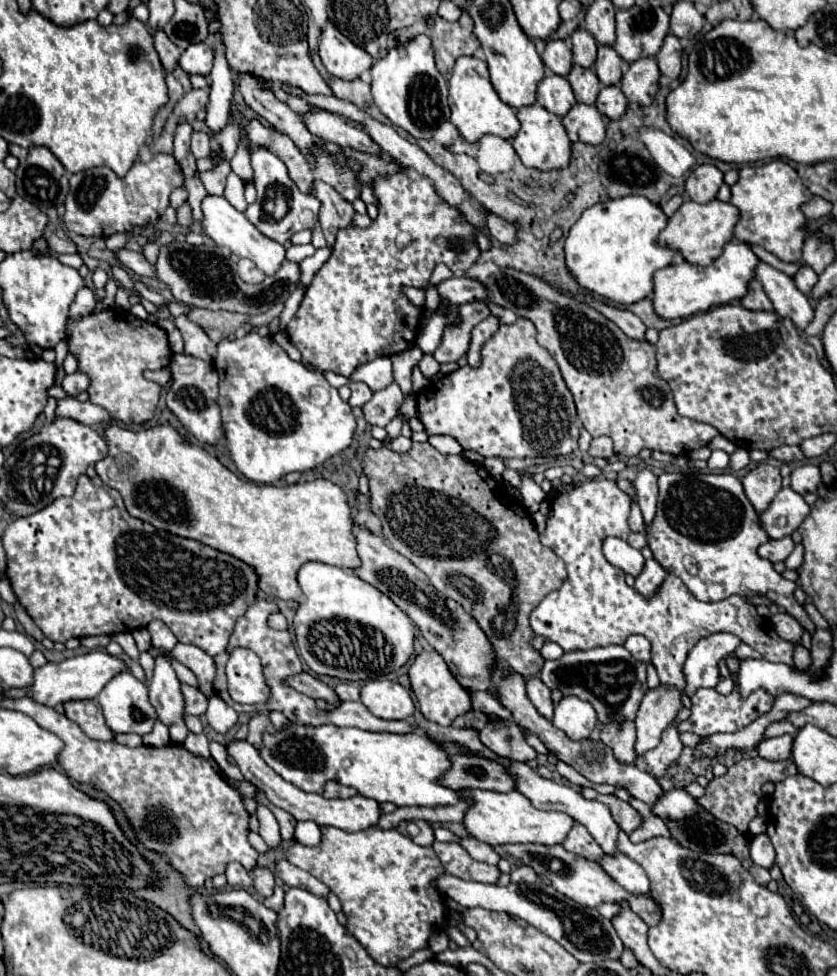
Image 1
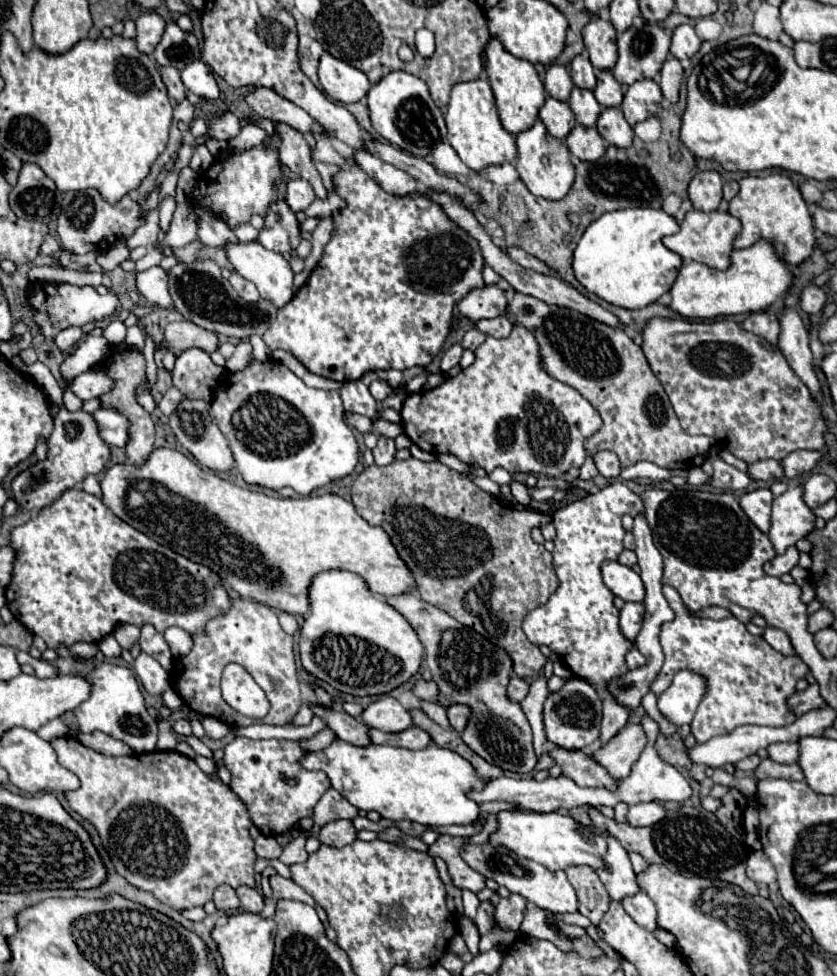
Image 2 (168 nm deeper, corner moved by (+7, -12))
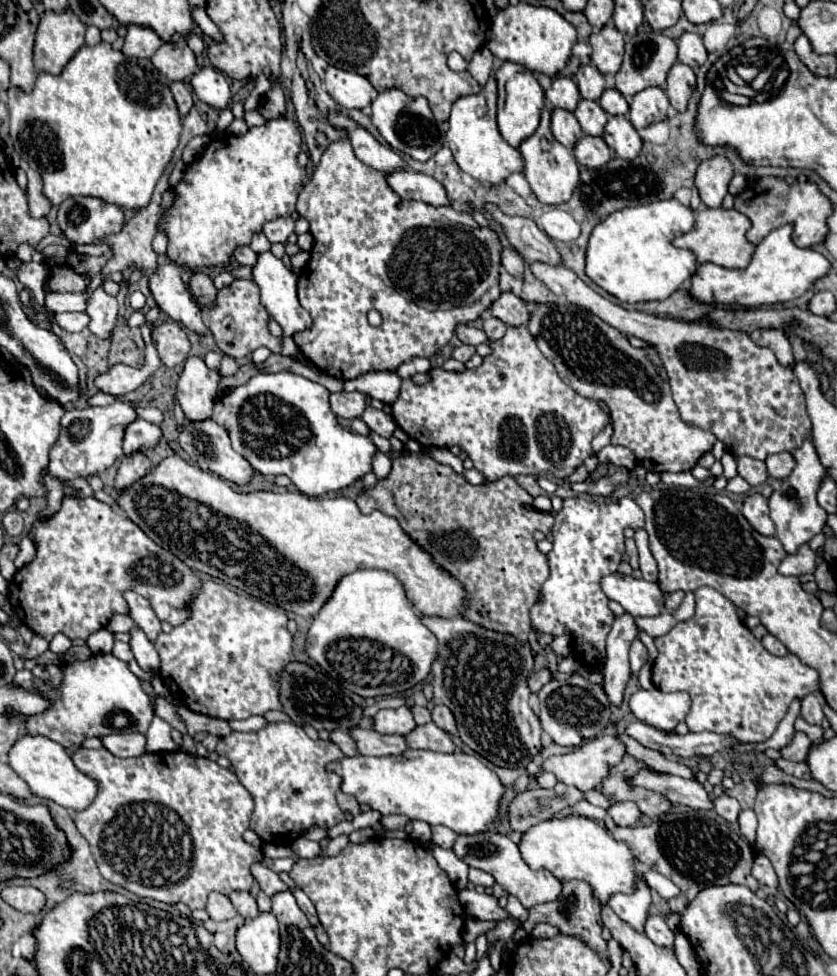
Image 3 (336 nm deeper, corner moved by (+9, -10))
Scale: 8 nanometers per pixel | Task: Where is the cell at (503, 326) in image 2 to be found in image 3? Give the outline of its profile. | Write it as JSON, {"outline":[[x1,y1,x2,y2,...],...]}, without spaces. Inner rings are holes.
{"outline":[[488,315,488,317,484,317,484,333,488,335,490,341,496,341,506,333,506,325,500,319]]}

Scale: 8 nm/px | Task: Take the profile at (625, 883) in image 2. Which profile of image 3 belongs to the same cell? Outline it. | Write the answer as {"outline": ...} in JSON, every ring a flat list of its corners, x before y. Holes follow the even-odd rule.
{"outline":[[636,879,636,887,632,893,614,893,608,899,608,907,634,929,642,931,644,919,648,915,650,905,650,889,644,885,642,879]]}

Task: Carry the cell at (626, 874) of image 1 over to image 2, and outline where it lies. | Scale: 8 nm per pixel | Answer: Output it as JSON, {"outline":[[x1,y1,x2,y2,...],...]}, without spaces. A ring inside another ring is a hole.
{"outline":[[644,891,636,893,634,897,624,899,624,909,646,931,654,931,658,927,658,923,656,923,656,905]]}

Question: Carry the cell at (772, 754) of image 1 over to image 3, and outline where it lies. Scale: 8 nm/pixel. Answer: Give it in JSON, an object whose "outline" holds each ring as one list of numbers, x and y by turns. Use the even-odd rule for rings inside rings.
{"outline":[[796,731,794,737,792,737,792,741,790,741,786,747,782,747,780,753,782,753,782,757,788,759,788,761,804,761,804,759,806,759,806,749,808,749,810,745,812,745,812,741,808,739,808,735]]}

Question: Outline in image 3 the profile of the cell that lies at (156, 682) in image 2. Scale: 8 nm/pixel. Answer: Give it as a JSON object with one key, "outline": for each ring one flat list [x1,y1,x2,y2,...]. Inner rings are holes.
{"outline":[[134,627,130,635,132,635,130,647,132,647,132,653,134,653,138,665,140,665,146,673,150,673,152,677,158,677,160,657,158,657,158,653,156,653,154,645,146,639,146,635,144,635,138,627]]}

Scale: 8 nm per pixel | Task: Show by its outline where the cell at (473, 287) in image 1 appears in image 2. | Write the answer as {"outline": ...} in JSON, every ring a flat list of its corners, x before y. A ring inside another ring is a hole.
{"outline":[[486,285,482,289,474,289,458,303,458,309,462,311,462,315,466,315,474,321,502,317,502,315,506,315,506,307,508,307,506,293,496,285,492,285,492,287]]}

